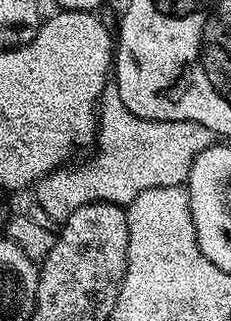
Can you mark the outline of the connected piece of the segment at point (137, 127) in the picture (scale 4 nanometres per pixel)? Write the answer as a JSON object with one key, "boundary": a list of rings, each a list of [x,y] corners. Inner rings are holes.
{"boundary":[[[109,88],[100,96],[98,107],[98,125],[96,127],[95,149],[91,151],[92,159],[81,166],[65,164],[58,170],[41,178],[35,183],[35,205],[42,208],[42,212],[54,216],[58,224],[63,224],[82,204],[95,202],[113,202],[127,208],[144,190],[150,188],[166,188],[167,186],[184,186],[188,181],[188,173],[198,160],[198,156],[207,146],[213,145],[214,135],[210,126],[194,124],[187,120],[165,120],[163,118],[139,118],[134,116],[130,108],[118,96],[115,88]]]}

